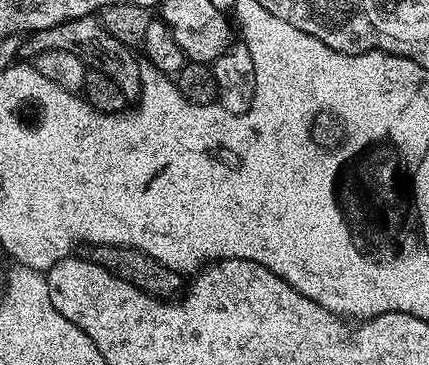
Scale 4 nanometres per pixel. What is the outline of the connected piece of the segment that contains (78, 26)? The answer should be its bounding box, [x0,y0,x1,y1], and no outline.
[19,16,141,99]

